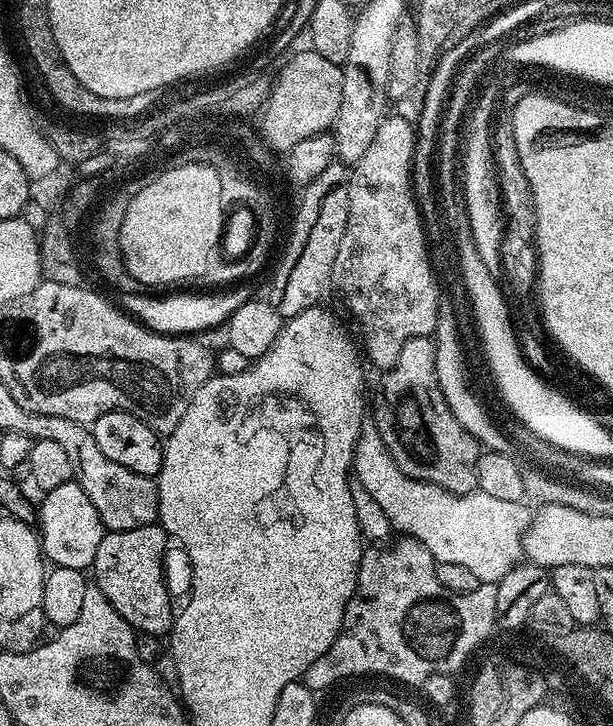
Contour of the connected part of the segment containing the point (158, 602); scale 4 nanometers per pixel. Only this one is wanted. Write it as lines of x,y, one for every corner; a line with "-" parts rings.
159,523
138,526
138,530
105,531
90,569
94,586
106,594
106,602
124,621
137,633
158,637
171,629
174,619
172,600
164,585
164,540
166,533

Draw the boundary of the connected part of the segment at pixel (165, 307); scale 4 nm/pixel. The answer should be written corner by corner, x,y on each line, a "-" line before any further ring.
240,288
224,294
176,294
174,296
148,296
146,292
125,292
118,298
119,307
145,328
160,335
192,336
218,325
225,325
239,306
252,298
252,292

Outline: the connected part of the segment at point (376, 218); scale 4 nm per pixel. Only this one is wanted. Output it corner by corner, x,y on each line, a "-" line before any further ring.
385,115
384,121
378,126
378,134
374,134
374,142
370,142
366,154
362,154
362,158
358,158
356,164
351,165
350,175
348,177
348,193
350,194
350,218
346,218
346,234
342,234
342,242
338,246
338,255
334,257
334,270
332,271
331,287
336,288
338,295
344,299
344,304
348,307
350,315
356,319
356,324
360,327
359,339
362,341
362,352
374,367
379,370
387,370
394,366
394,362
398,362
398,354
402,354
402,346
406,346
406,342
410,342
419,336
431,337
436,331
436,320
439,318
439,304
442,299
442,293
439,292
438,281
433,269
433,261
428,254
429,241
424,241
425,221
420,215
420,206
416,203
414,189
412,187
412,155
416,149
416,129
413,121
408,121
404,116

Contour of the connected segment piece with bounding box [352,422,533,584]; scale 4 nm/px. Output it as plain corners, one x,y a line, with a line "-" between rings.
371,422
365,423
360,429
352,466
355,479
356,476
360,479
359,487
365,488
376,499
378,506
382,506
393,529
397,533
414,537
416,543
426,546
426,550
430,550
437,562
458,562
458,566
467,566
481,582
495,584
506,578
506,574
510,574
510,570
514,570
514,566
525,559
524,532
533,517
527,503
502,502
502,498
494,498
479,490
468,492
464,496
455,496
453,492
442,490
425,480
410,478
394,462
390,450
386,450
386,442
382,442
376,425

